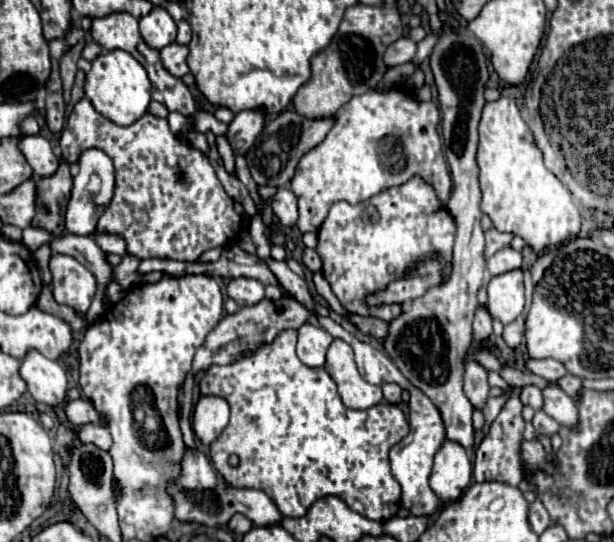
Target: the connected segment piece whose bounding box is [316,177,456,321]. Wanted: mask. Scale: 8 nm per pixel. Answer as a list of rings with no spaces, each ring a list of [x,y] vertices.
[[[412,177],[408,183],[390,187],[358,205],[350,205],[346,201],[334,203],[318,231],[316,251],[324,263],[324,277],[350,313],[374,315],[384,321],[392,321],[402,313],[400,305],[370,309],[364,305],[364,295],[374,293],[386,287],[394,277],[404,275],[406,269],[422,255],[436,253],[440,259],[450,263],[454,233],[454,219],[446,213],[446,207],[438,201],[434,189],[420,177]]]

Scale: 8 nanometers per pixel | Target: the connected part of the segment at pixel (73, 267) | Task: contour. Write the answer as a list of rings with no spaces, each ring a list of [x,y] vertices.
[[[54,253],[50,259],[52,293],[58,303],[72,307],[78,315],[84,315],[96,293],[94,275],[78,263],[74,257]]]

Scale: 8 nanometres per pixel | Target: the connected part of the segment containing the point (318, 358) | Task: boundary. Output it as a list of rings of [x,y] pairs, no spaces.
[[[304,323],[298,329],[298,357],[300,357],[300,361],[312,369],[324,367],[330,341],[332,341],[332,335],[328,335],[322,327]]]

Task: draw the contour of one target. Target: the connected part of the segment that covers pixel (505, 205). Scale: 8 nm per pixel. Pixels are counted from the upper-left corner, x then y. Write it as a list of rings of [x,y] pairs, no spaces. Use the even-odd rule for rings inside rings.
[[[504,95],[494,103],[486,103],[478,131],[482,211],[492,219],[494,227],[522,237],[536,253],[576,239],[580,233],[580,207],[558,177],[544,167],[542,153],[534,145],[516,103]]]

